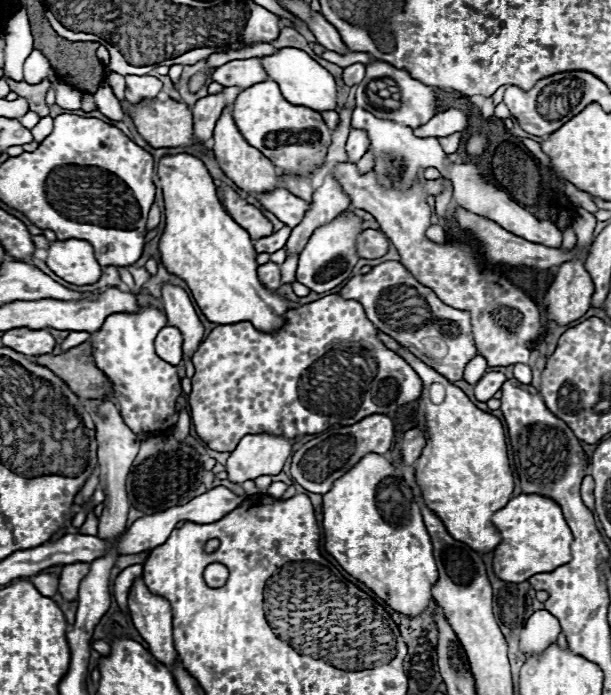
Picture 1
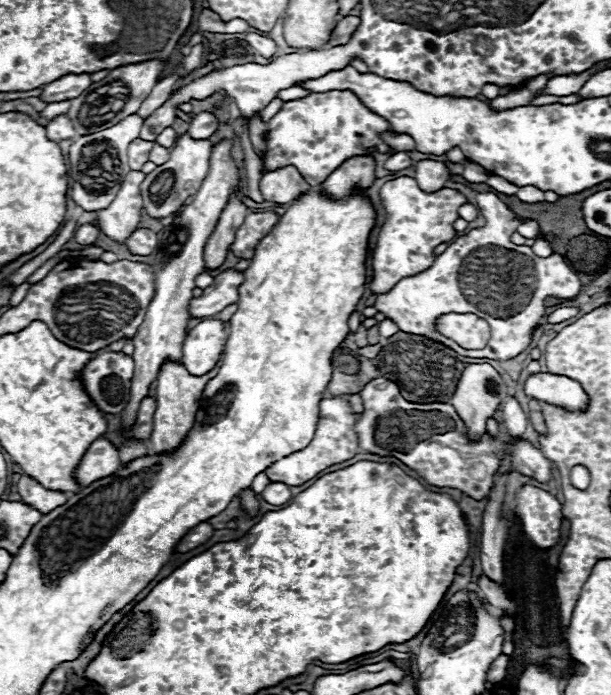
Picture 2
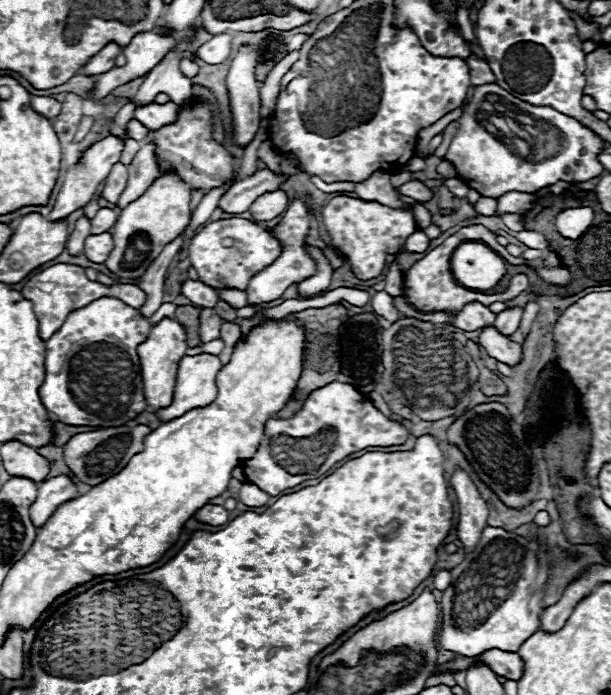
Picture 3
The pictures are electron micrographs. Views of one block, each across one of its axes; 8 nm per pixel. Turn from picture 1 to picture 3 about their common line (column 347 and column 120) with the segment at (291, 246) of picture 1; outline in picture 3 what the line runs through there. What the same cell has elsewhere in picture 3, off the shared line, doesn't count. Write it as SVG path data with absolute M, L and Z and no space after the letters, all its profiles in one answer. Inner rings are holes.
M144 144L136 156L132 158L132 162L128 164L128 182L124 192L118 198L118 208L122 210L126 204L134 202L138 196L142 196L146 192L146 188L158 178L158 164L154 158L154 146L152 144Z

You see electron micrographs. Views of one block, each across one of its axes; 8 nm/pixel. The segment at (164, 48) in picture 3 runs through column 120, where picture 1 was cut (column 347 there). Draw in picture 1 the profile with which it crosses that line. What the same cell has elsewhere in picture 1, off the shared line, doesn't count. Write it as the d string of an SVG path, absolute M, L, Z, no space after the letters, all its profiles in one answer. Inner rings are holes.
M352 64L352 66L346 66L344 68L344 82L348 86L354 86L354 84L360 84L360 80L364 78L364 64Z

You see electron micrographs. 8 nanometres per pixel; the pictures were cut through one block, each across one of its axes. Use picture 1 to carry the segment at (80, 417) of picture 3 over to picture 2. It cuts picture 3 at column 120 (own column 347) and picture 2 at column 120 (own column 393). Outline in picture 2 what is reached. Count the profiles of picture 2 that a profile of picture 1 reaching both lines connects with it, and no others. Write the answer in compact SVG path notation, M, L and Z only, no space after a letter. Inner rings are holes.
M98 350L94 360L82 368L82 386L100 412L122 414L130 402L132 372L132 356L124 352Z

